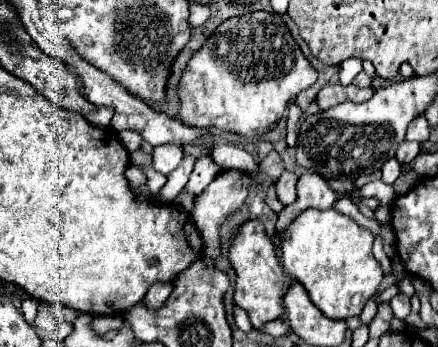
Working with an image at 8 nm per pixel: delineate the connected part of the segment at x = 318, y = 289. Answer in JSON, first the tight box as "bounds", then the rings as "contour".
{"bounds":[278,210,384,320],"contour":[[[304,210],[282,232],[278,252],[284,272],[300,282],[312,304],[328,318],[348,320],[360,316],[366,300],[376,292],[384,272],[372,256],[374,234],[348,216],[328,210]]]}

